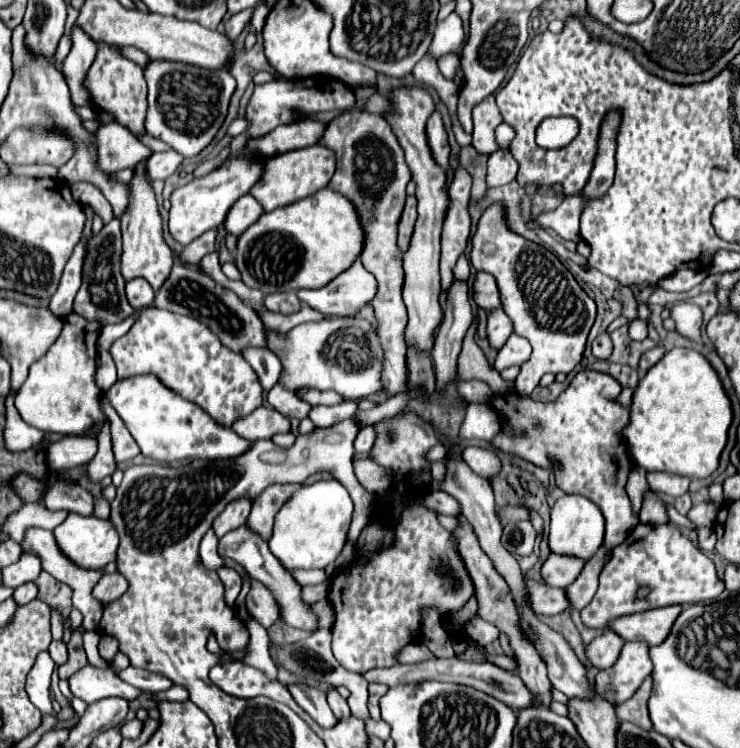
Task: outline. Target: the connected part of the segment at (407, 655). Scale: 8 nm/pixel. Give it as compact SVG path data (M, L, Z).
M413 642L413 644L403 648L403 652L399 656L399 662L403 662L403 664L415 664L417 662L419 664L423 660L433 660L433 658L435 658L435 654L425 644Z

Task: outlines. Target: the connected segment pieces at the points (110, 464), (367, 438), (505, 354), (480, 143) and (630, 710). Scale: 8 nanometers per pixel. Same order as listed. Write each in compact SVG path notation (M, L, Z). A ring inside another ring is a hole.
M109 422L101 428L99 436L99 450L97 454L91 458L91 462L87 464L87 472L92 483L98 483L109 474L115 472L117 464L115 464L115 456L111 452L111 434L109 434Z
M363 426L359 430L359 434L357 434L357 438L355 438L355 444L353 444L355 452L357 454L369 452L371 446L373 446L373 442L375 442L375 430L373 430L373 426Z
M511 334L509 340L507 340L507 344L497 352L497 360L495 360L493 368L497 372L501 372L507 366L523 364L529 356L531 356L531 344L525 338L517 336L517 334Z
M487 96L487 100L479 102L473 108L473 146L477 152L481 154L491 154L497 150L495 144L495 128L501 122L501 114L499 108L495 104L493 96Z
M647 676L645 682L641 684L641 688L635 692L635 696L629 698L627 702L623 702L619 708L615 708L615 714L619 716L619 720L633 722L643 730L653 728L649 712L647 712L647 700L651 694L651 684L653 684L653 680L651 680L651 676Z

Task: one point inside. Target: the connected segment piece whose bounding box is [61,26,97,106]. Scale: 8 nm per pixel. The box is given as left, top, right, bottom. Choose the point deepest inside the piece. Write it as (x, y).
(83, 50)

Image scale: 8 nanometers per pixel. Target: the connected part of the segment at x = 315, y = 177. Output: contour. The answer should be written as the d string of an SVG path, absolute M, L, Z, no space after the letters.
M315 144L315 146L307 146L301 150L291 150L285 154L277 154L273 158L269 158L263 166L263 176L259 178L259 184L255 184L255 188L251 188L251 196L255 196L255 200L259 200L259 204L263 204L265 212L271 212L279 206L287 206L291 202L303 200L311 194L315 194L317 190L325 188L327 182L331 180L335 172L335 156L331 150Z

